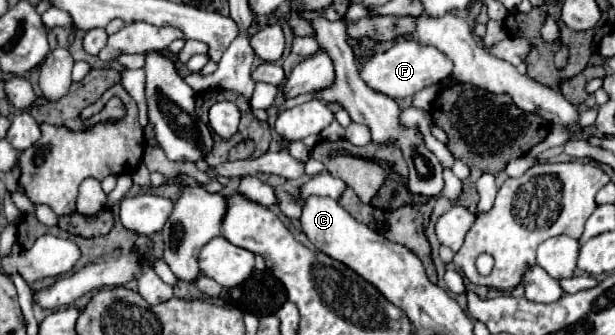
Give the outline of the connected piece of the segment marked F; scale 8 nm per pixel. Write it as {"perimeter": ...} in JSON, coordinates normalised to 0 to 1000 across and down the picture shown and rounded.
{"perimeter":[[[662,113],[646,119],[629,155],[610,161],[593,197],[587,197],[590,245],[620,281],[629,281],[633,293],[672,287],[675,275],[694,257],[727,239],[733,215],[737,215],[737,185],[717,149],[711,149],[707,137],[681,131],[678,119],[662,119]]]}

